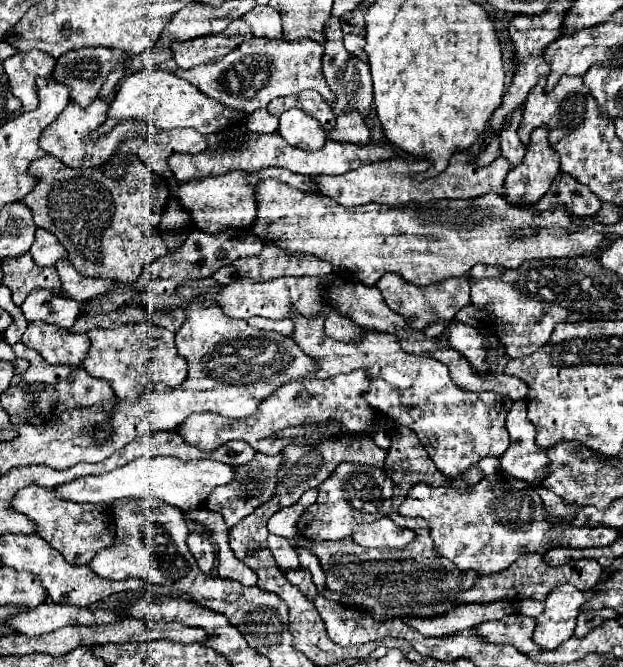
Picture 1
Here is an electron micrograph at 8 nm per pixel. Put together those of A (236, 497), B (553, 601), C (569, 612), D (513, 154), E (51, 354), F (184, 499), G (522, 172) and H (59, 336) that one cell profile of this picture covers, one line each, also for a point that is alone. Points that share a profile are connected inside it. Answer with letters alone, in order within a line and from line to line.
A
B C
D
E H
F
G

